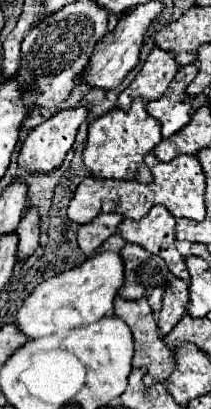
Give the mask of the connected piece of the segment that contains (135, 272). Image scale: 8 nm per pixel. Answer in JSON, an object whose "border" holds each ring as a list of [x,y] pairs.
{"border":[[[128,243],[120,251],[124,259],[124,287],[120,289],[120,297],[136,301],[140,297],[148,299],[148,305],[154,313],[162,307],[164,291],[168,289],[170,275],[166,269],[162,269],[162,261],[158,255],[144,251],[144,247]]]}

